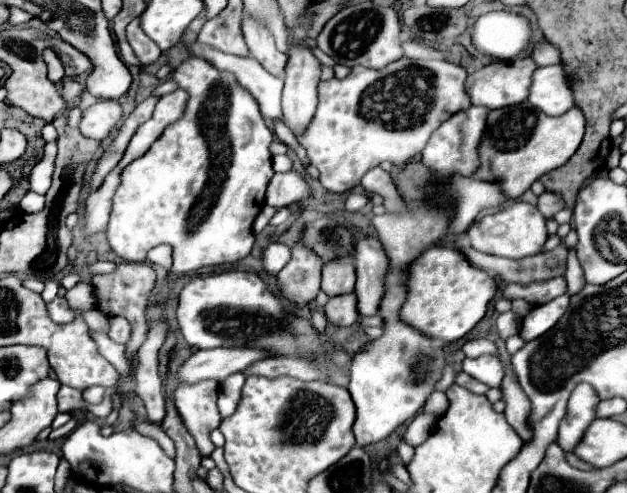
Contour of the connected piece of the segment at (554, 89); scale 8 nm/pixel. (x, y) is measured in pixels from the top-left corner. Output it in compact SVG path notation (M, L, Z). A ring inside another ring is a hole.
M560 63L534 71L528 101L546 115L562 115L564 111L574 107L572 91L566 83Z

